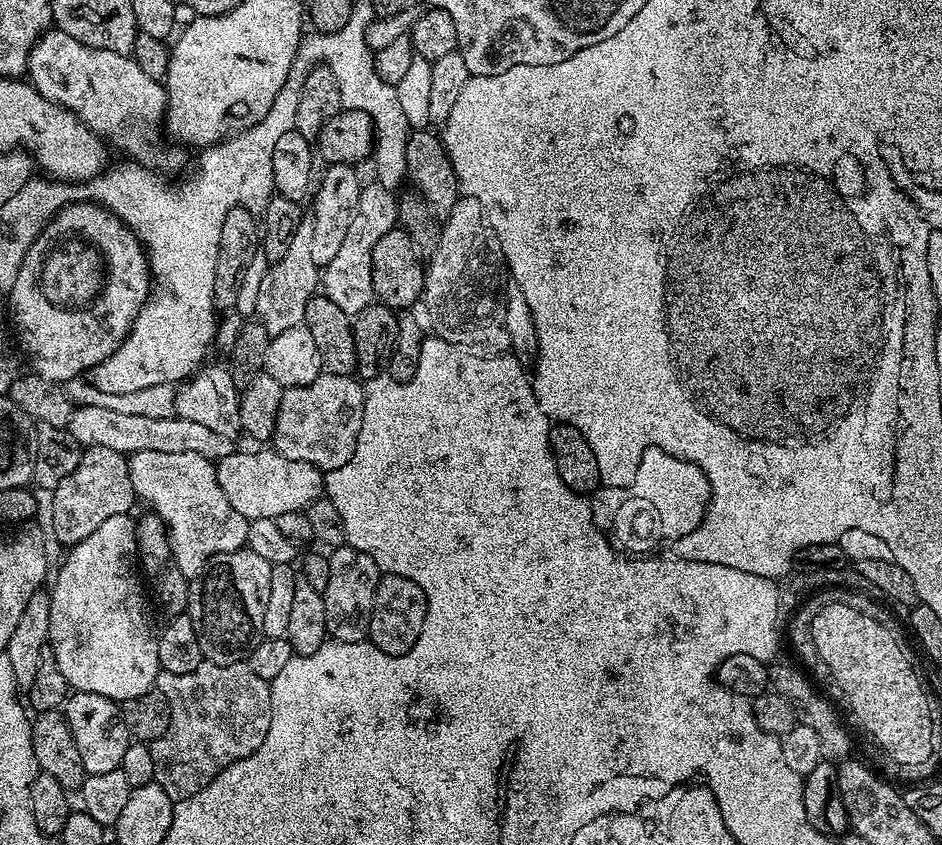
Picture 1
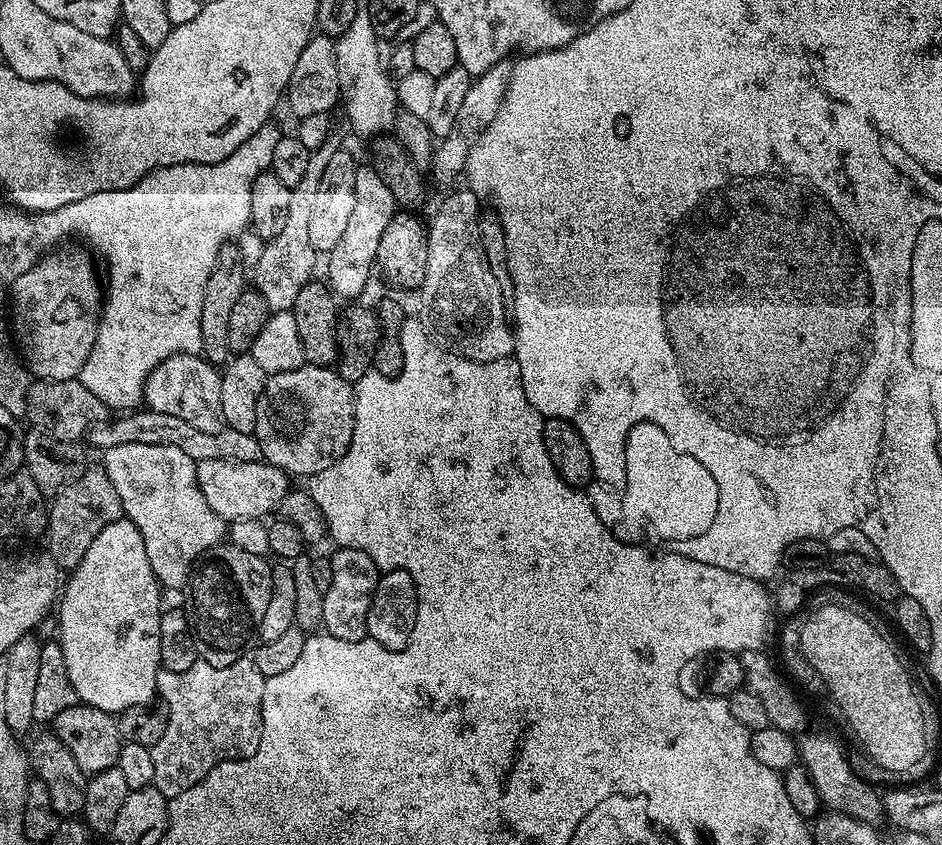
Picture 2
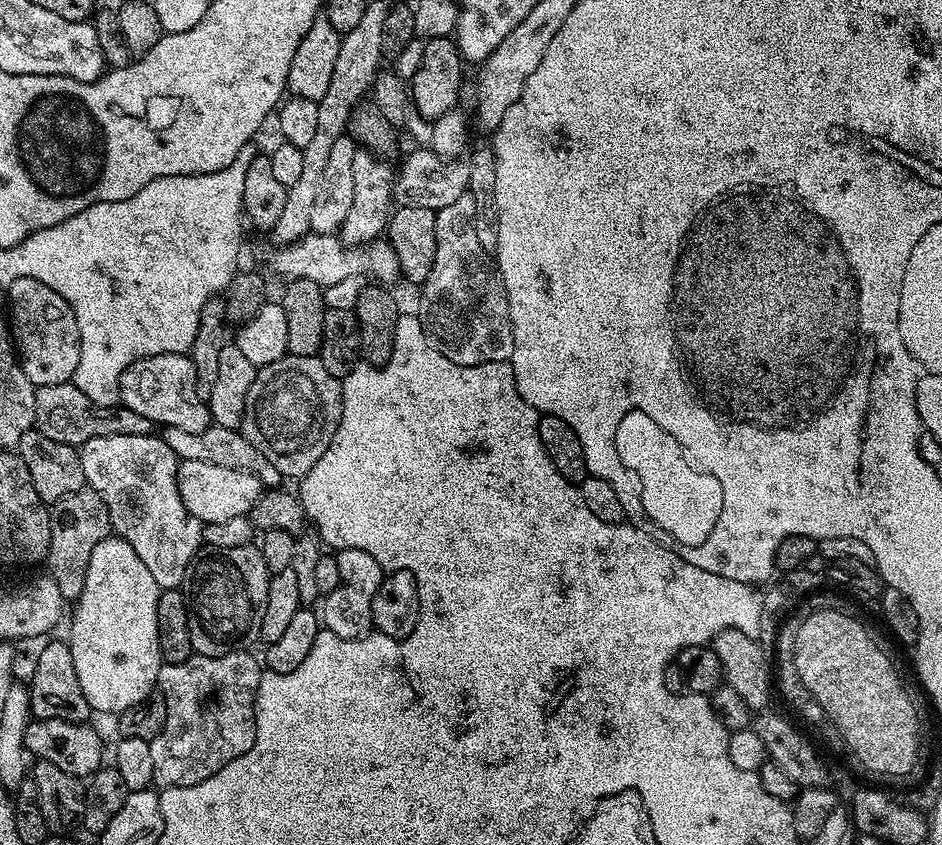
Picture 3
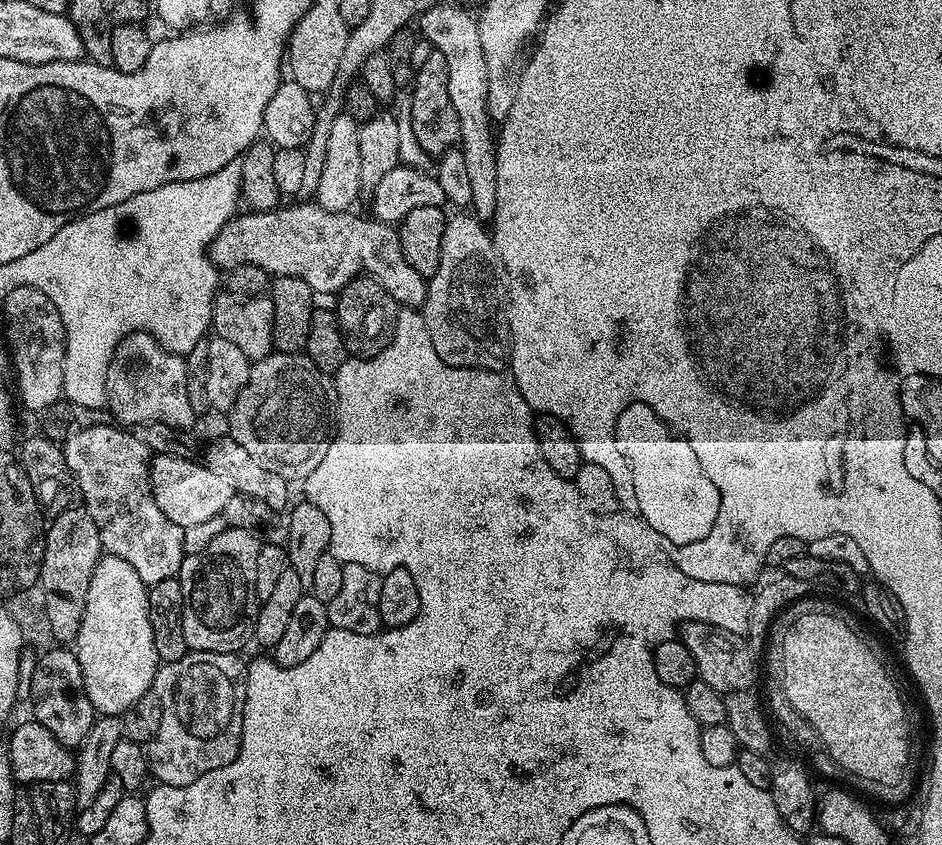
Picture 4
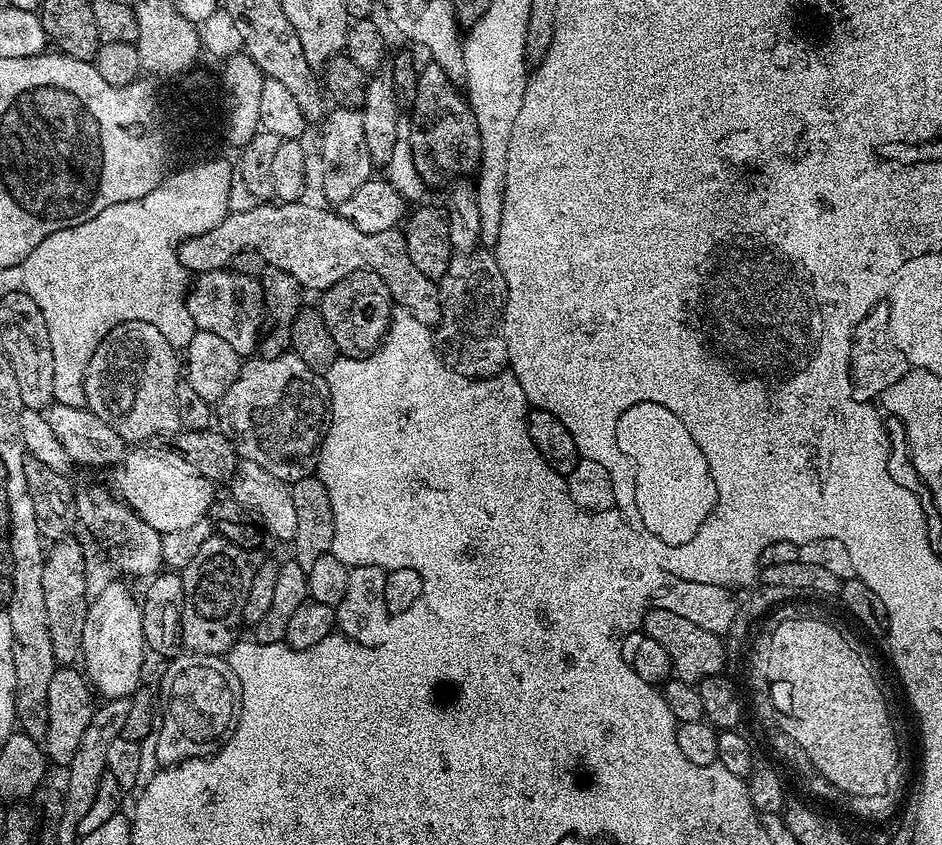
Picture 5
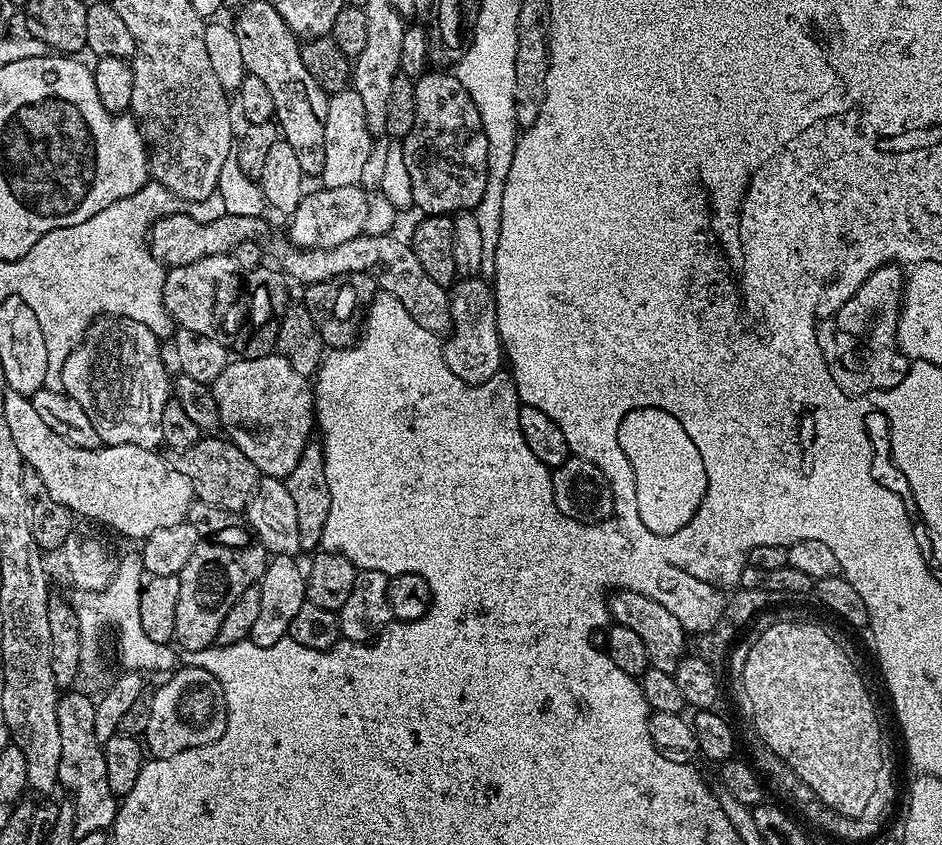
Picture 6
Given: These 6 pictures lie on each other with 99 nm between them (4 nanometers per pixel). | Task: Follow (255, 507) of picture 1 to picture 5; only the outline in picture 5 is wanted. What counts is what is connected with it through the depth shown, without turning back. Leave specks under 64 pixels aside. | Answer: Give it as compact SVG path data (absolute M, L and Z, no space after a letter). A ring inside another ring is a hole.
M151 450L144 452L128 452L124 458L119 461L118 466L118 487L123 489L124 497L129 508L138 513L147 524L154 526L158 533L165 534L170 531L187 529L198 522L200 519L207 517L208 507L214 499L213 481L202 478L192 468L186 467L167 455Z

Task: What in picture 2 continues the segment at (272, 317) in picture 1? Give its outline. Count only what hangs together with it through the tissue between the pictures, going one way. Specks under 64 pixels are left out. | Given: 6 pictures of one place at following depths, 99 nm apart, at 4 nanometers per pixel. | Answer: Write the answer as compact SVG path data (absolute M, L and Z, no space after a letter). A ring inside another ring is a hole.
M335 139L325 140L317 152L311 153L306 162L306 175L298 186L294 186L290 194L290 214L286 217L283 229L273 240L263 245L260 257L256 260L256 284L255 291L266 298L266 306L272 312L287 312L294 306L294 298L298 298L298 290L306 286L313 279L312 267L318 260L318 253L314 246L310 246L310 213L315 203L315 194L318 190L318 182L322 182L322 174L330 158L338 151Z

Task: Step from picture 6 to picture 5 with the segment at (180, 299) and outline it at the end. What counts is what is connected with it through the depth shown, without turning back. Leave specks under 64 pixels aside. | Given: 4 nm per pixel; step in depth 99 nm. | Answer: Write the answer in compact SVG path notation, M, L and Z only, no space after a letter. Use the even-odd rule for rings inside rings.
M223 268L213 272L199 273L191 281L190 287L187 289L186 303L192 323L199 331L218 334L218 338L223 338L225 342L230 342L230 346L234 346L234 350L242 358L251 357L257 351L262 335L262 321L264 318L264 290L260 287L257 277L243 276Z

